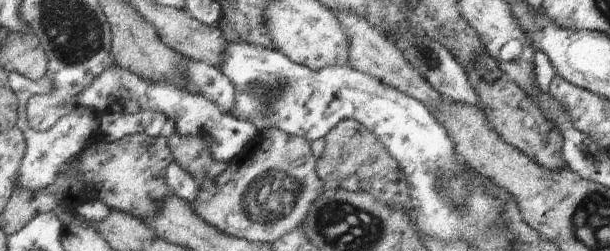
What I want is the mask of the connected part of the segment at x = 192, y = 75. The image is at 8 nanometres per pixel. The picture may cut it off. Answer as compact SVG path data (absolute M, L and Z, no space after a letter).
M187 60L186 77L190 92L197 92L207 100L214 102L221 110L230 110L235 102L235 87L231 81L217 68L210 64Z

